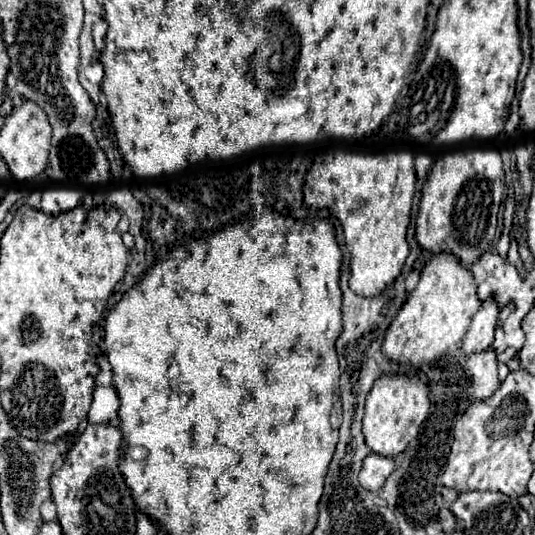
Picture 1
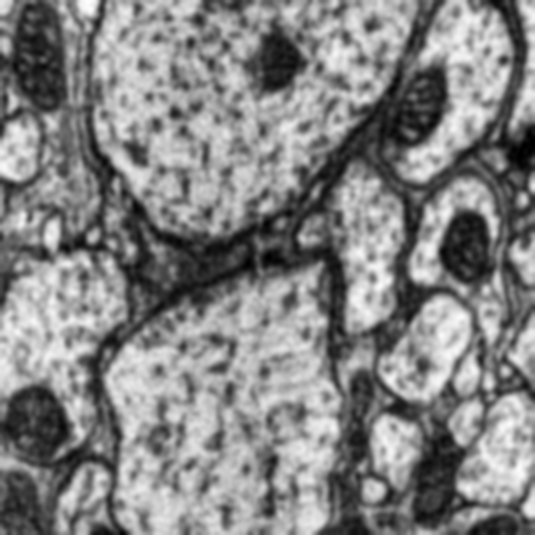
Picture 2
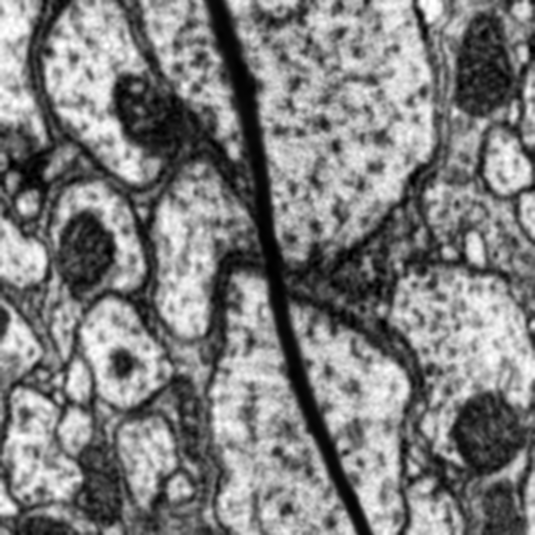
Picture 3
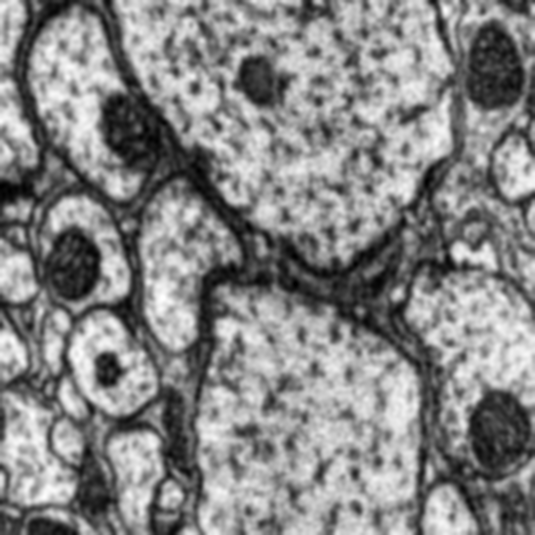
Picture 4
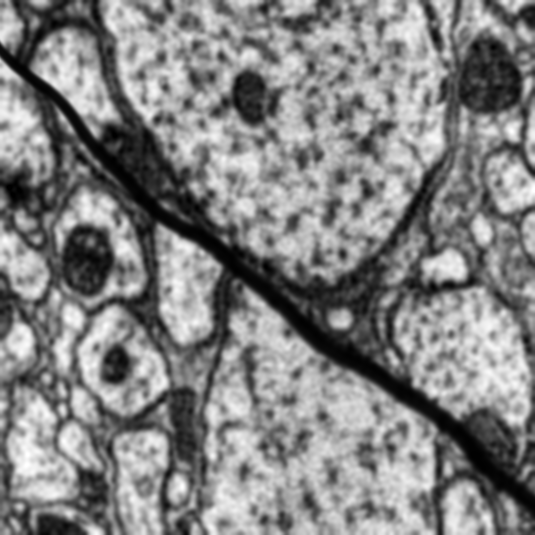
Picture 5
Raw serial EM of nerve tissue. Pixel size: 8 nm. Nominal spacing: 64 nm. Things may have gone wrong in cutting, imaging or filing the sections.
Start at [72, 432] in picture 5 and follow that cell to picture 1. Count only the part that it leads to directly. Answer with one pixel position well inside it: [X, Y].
[484, 367]

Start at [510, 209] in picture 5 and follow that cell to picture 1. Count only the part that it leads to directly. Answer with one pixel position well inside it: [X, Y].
[25, 142]

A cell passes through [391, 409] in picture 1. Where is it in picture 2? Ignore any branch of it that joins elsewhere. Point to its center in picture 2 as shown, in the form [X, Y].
[396, 444]

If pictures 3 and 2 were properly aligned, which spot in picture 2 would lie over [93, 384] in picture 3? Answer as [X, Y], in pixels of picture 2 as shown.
[452, 388]

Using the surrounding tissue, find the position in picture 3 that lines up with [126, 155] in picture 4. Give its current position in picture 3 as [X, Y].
[147, 148]

